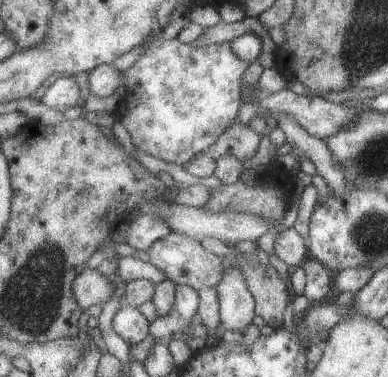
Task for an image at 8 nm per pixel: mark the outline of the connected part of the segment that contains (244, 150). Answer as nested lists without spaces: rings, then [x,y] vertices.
[[[240,118],[234,122],[230,130],[226,130],[224,136],[218,140],[208,154],[216,159],[225,156],[238,156],[242,162],[252,159],[261,148],[263,134],[254,131],[250,124],[242,124]]]

